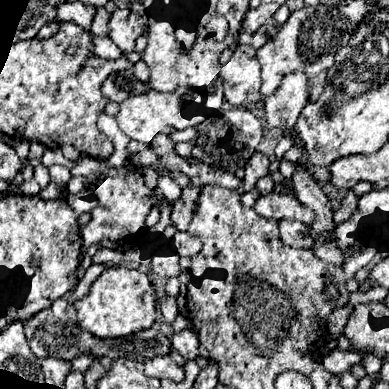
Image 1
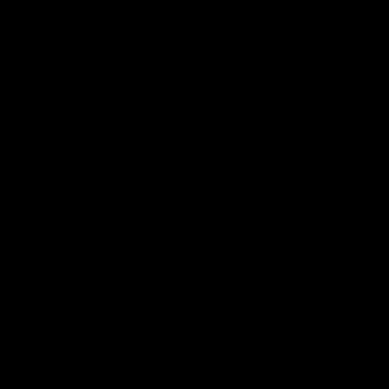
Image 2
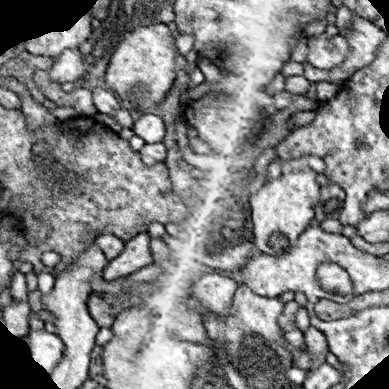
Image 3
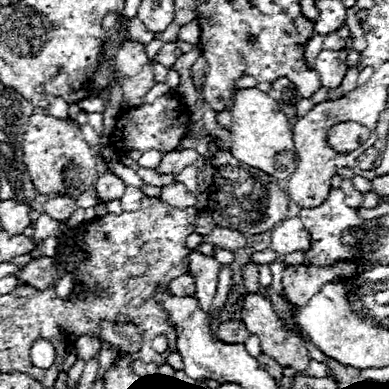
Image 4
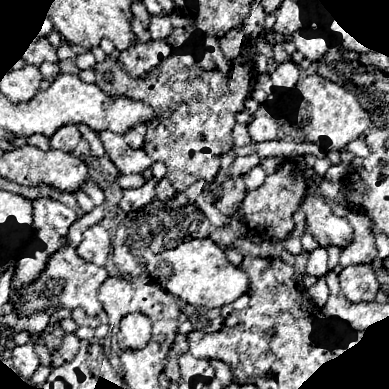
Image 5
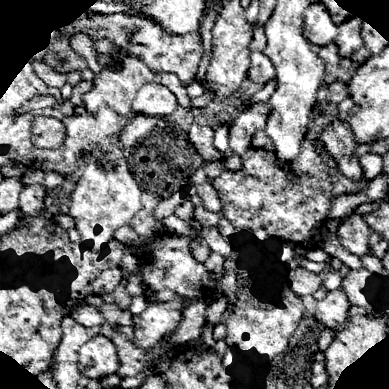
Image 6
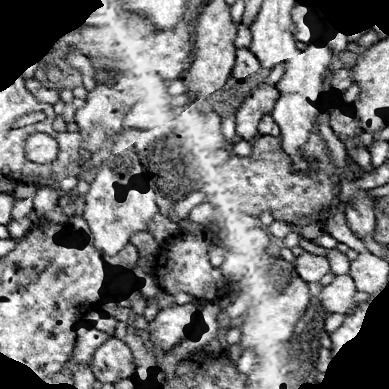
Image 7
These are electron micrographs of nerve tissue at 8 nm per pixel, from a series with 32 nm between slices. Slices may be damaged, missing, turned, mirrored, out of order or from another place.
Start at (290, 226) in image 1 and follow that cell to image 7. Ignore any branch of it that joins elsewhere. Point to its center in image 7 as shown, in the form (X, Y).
(268, 125)

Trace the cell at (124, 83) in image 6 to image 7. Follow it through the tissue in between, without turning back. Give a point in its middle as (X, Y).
(106, 105)

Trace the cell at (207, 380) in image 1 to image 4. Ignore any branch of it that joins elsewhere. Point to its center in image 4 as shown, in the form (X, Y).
(40, 273)

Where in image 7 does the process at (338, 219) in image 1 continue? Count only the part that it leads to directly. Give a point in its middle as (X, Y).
(247, 66)

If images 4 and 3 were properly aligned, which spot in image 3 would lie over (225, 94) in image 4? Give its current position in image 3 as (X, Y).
(296, 154)

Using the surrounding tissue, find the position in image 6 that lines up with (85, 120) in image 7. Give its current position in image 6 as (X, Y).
(92, 105)

